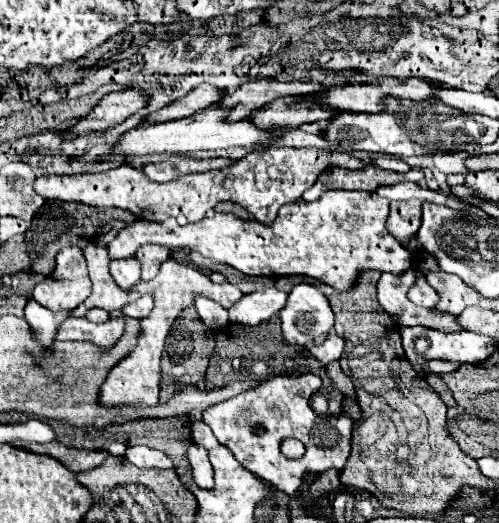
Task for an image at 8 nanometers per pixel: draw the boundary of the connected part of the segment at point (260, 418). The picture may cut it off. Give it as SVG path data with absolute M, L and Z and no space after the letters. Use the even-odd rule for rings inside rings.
M312 373L298 377L270 377L254 389L208 407L202 413L202 421L212 429L220 445L226 445L248 471L272 481L274 487L290 495L298 491L308 473L318 475L328 469L342 471L350 455L354 421L348 415L314 413L310 399L320 387L322 379ZM286 437L296 437L304 443L304 459L292 461L280 453L280 441Z

